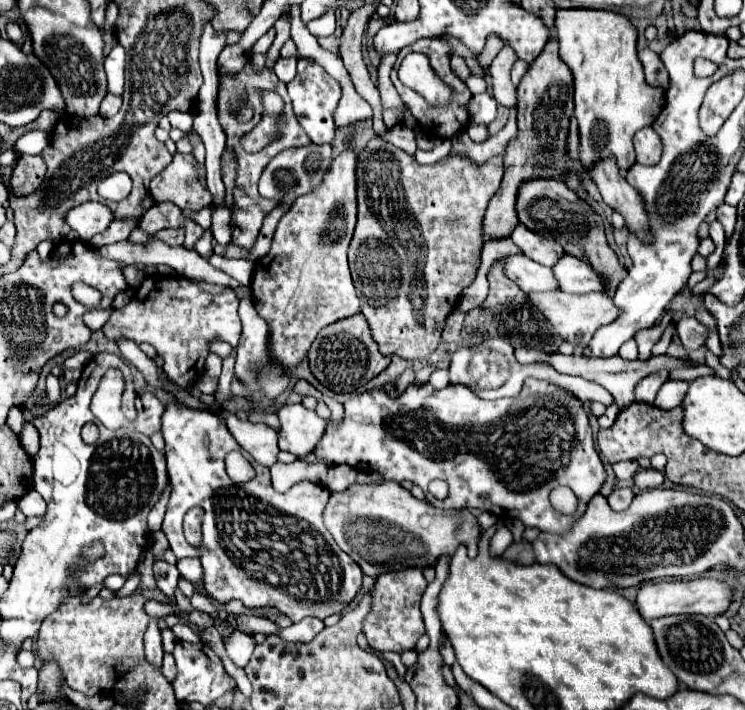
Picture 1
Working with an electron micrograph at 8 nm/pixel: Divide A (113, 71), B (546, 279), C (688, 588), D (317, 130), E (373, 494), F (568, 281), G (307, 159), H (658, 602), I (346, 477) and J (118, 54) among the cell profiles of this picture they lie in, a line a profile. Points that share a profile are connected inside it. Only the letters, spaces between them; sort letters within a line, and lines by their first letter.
A J
B
C H
D
E
F
G
I

